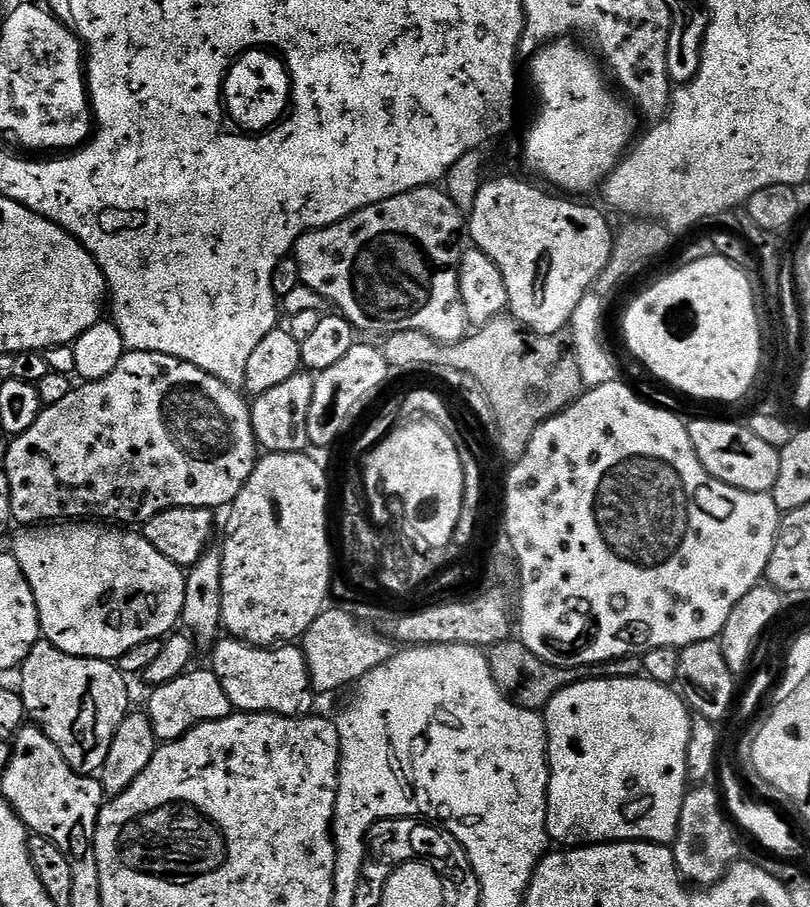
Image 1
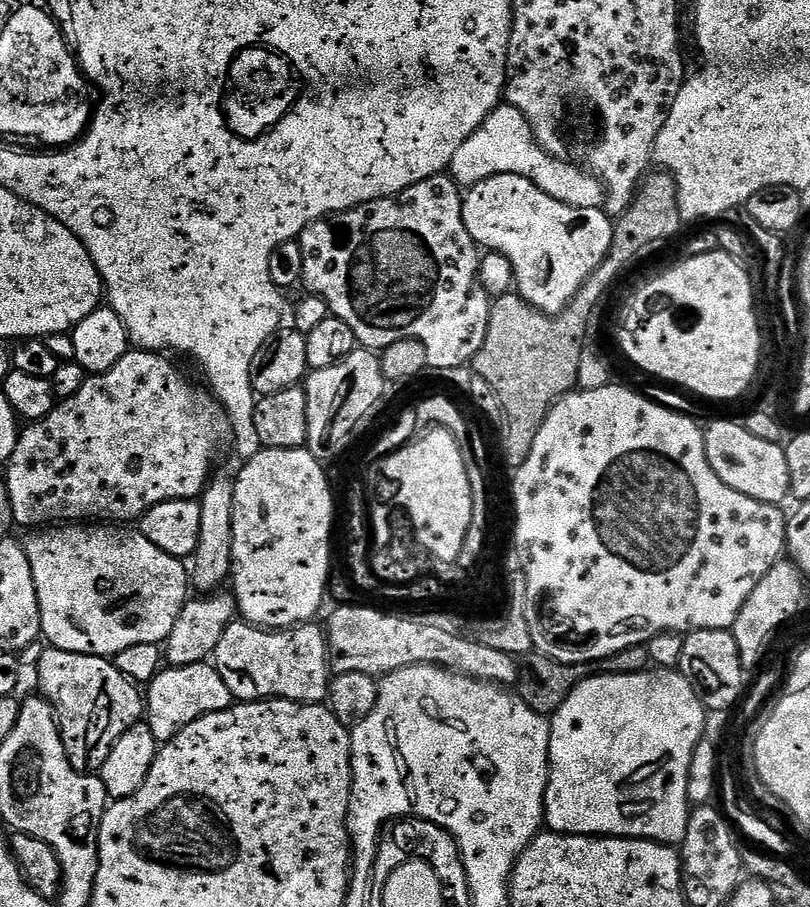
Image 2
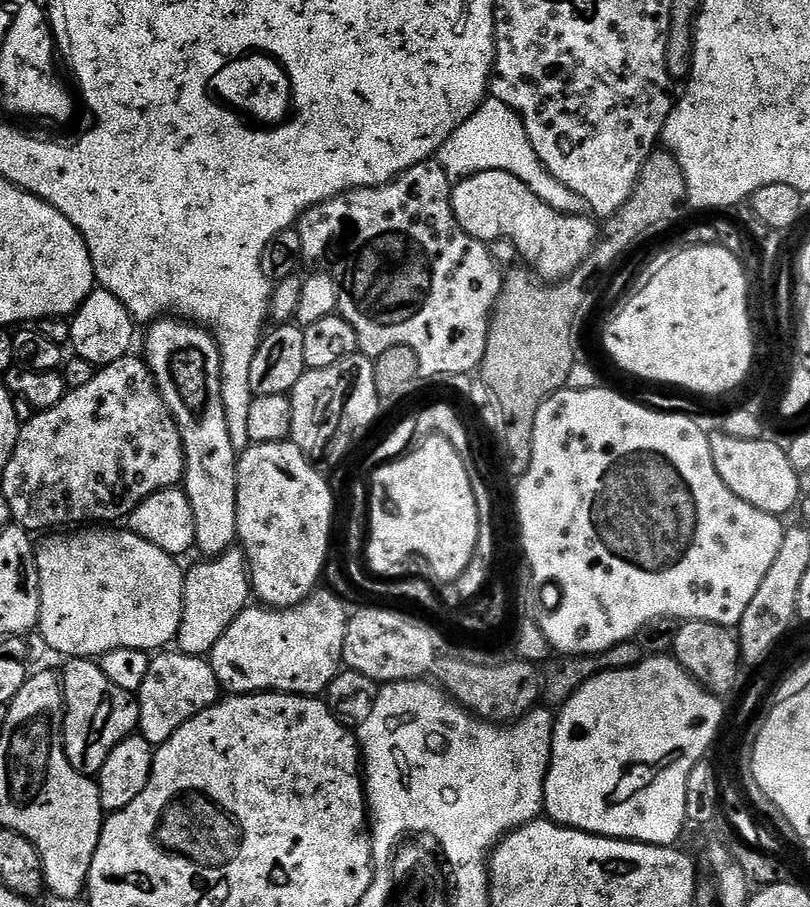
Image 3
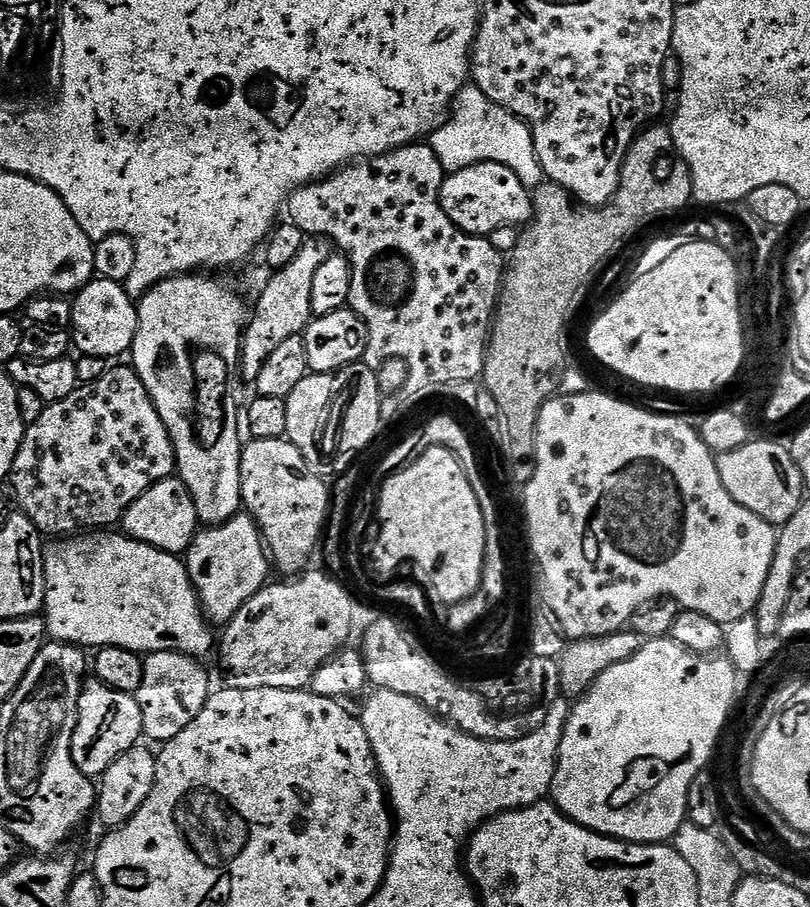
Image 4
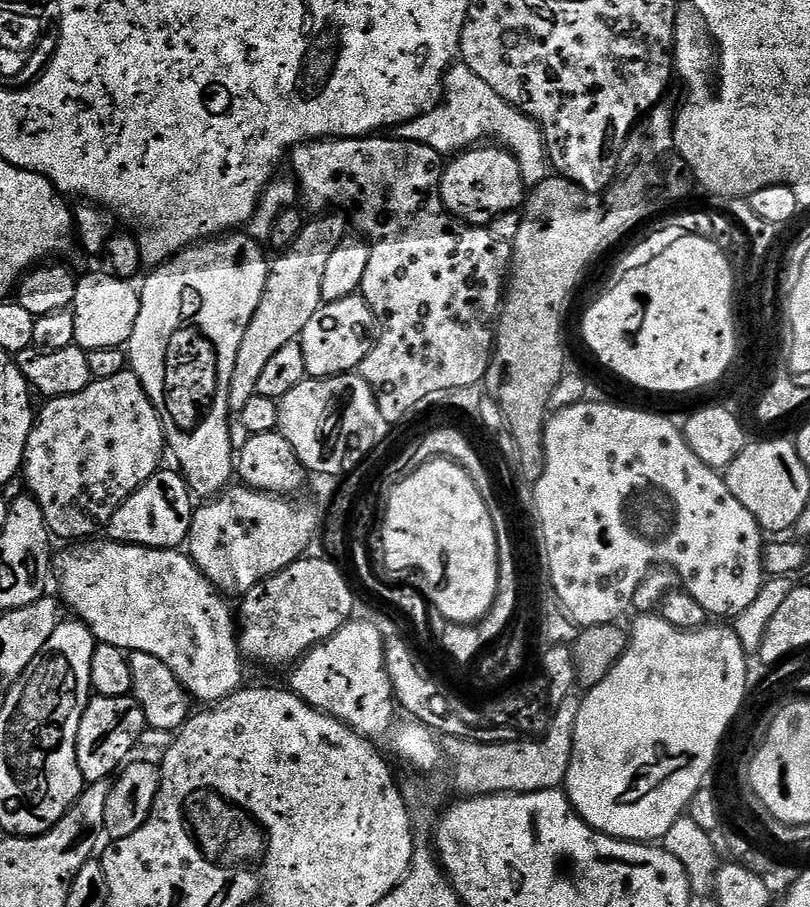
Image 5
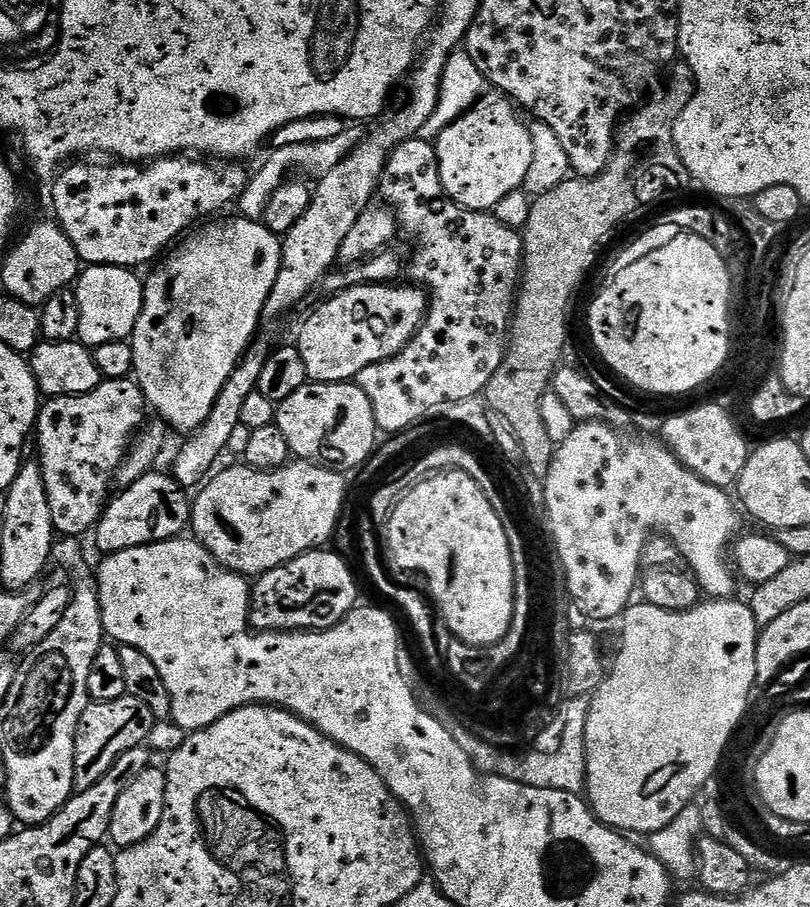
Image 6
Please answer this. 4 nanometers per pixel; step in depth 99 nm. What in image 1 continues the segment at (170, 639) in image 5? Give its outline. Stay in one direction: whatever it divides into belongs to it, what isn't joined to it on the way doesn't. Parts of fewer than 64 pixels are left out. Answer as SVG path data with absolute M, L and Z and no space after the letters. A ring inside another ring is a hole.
M45 522L39 526L21 527L19 531L20 533L12 540L10 551L18 558L18 566L22 566L22 574L26 574L26 582L30 582L30 590L34 590L34 602L38 606L43 639L53 644L58 650L71 656L85 656L95 660L116 662L122 654L126 654L126 650L130 650L130 646L138 646L147 640L160 640L167 637L175 629L172 627L180 624L182 602L186 602L185 569L170 562L170 558L158 554L158 550L154 550L154 546L150 546L150 542L139 531L109 526L104 522Z

